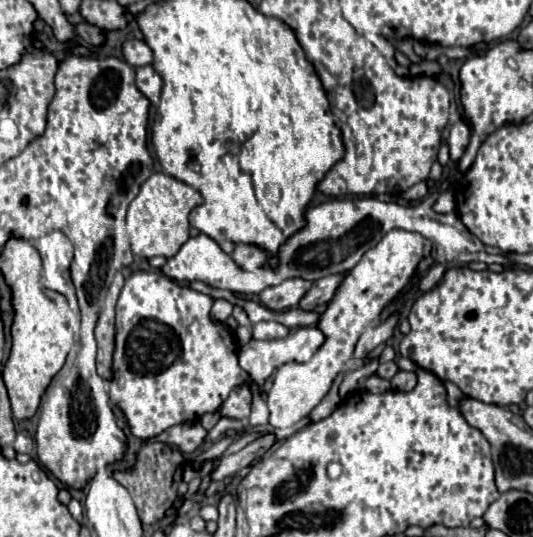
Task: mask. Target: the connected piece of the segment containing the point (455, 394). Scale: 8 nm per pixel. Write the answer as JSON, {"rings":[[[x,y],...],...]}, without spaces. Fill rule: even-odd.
{"rings":[[[449,381],[442,382],[445,384],[447,390],[447,402],[451,407],[457,407],[459,404],[460,398],[466,398],[467,396],[453,383]]]}

